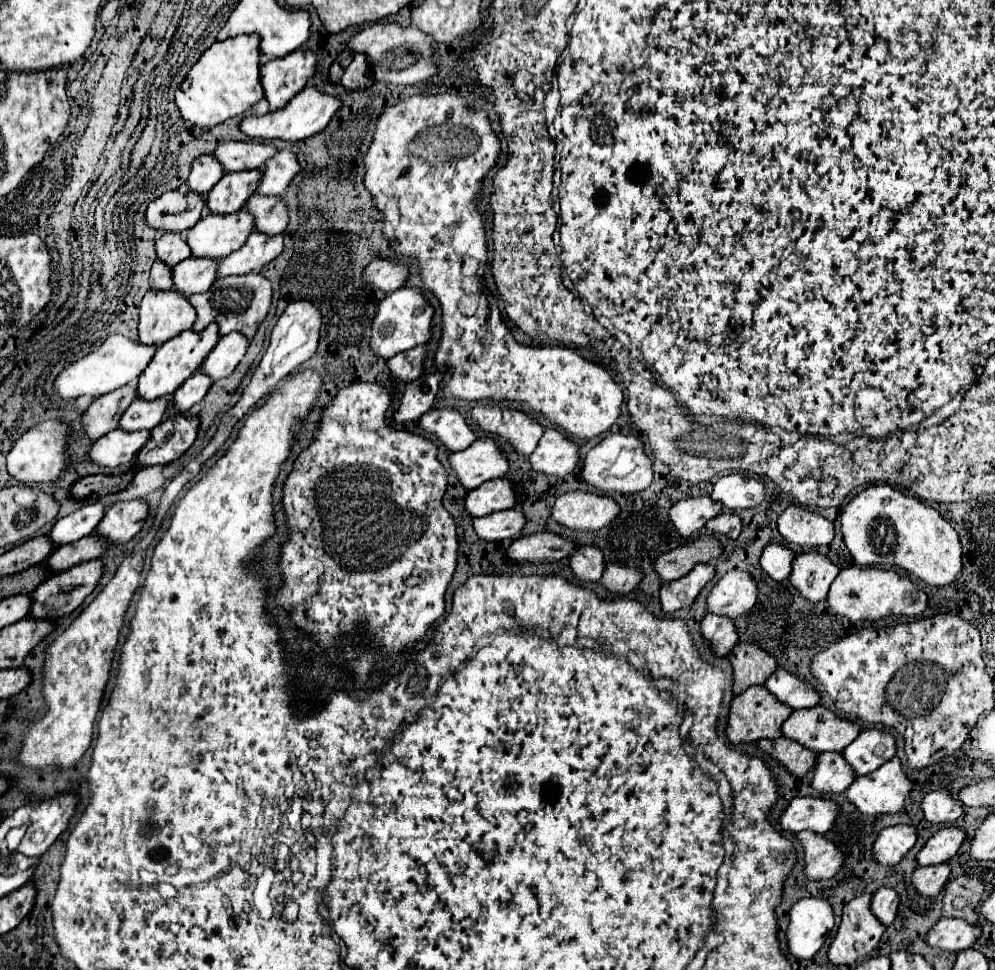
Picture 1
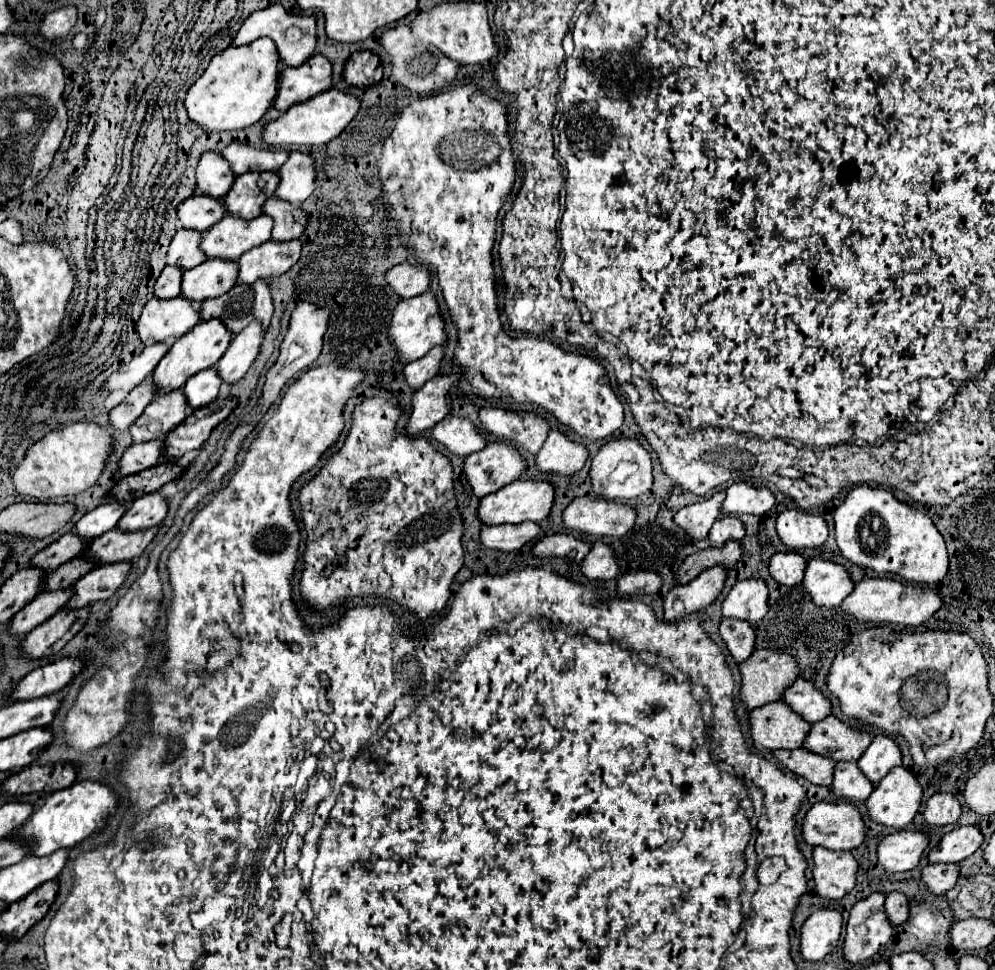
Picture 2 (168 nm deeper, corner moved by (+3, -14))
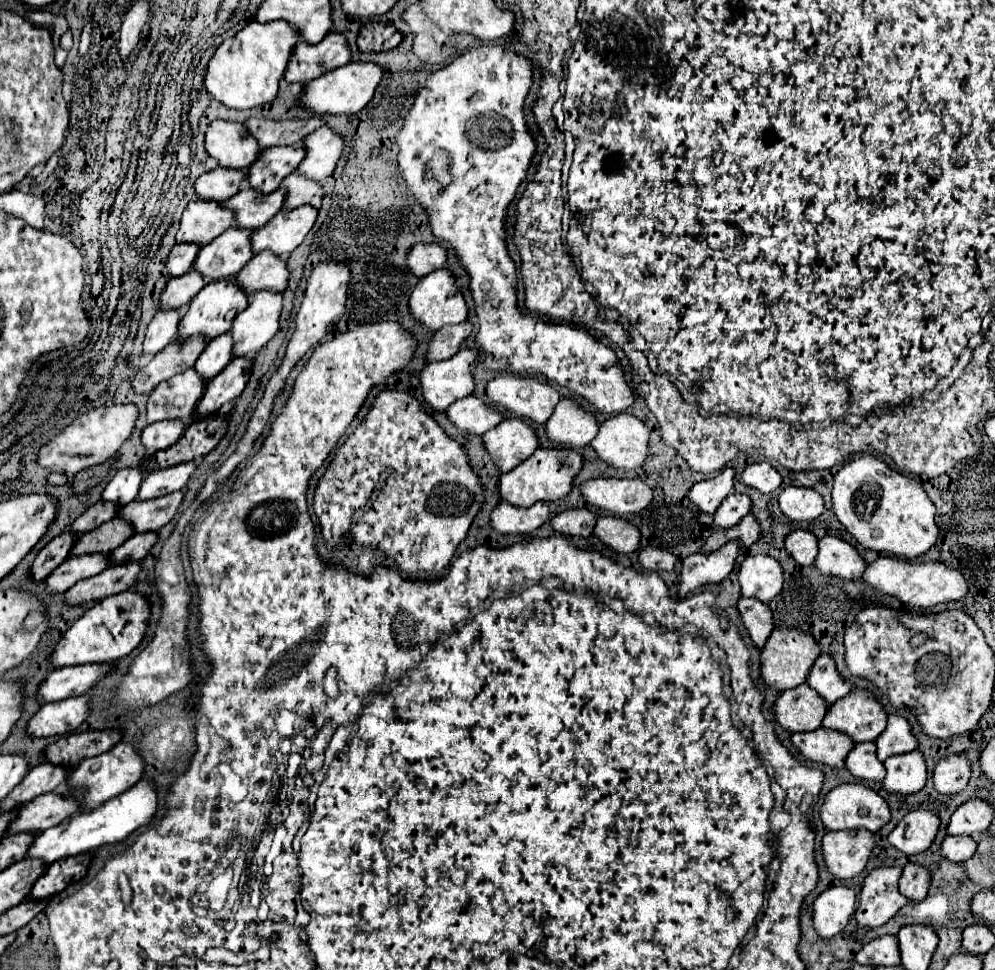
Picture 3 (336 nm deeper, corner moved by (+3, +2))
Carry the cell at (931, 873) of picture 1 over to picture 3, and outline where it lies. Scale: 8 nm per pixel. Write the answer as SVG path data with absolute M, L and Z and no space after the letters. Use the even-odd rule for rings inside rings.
M947 836L941 844L941 852L951 862L965 862L975 854L977 842L971 836Z

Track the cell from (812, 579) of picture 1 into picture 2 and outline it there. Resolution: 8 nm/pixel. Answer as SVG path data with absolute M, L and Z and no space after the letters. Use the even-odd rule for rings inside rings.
M811 558L807 562L803 588L815 606L837 608L853 590L853 582L843 566L823 558Z

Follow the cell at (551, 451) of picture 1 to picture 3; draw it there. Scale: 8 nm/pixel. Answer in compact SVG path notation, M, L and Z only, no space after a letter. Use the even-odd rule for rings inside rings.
M563 398L547 422L547 436L553 444L581 448L593 440L597 428L599 424L593 414L585 412L575 400Z

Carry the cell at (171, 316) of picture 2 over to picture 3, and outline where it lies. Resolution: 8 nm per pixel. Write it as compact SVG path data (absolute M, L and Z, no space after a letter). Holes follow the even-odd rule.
M195 270L183 276L171 278L165 292L161 294L161 308L175 308L175 310L185 308L203 286L205 286L205 280Z

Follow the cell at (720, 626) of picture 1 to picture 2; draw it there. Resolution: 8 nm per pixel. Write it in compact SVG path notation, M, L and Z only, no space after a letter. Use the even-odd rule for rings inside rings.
M725 618L725 620L721 620L719 634L721 634L725 646L729 648L731 656L735 658L735 662L743 662L751 656L753 644L755 644L755 632L747 622Z

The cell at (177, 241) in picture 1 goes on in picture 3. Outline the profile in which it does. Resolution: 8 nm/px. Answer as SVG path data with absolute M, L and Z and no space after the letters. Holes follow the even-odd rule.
M189 202L181 218L177 242L195 242L205 246L223 234L231 224L235 224L235 214L223 208L219 202Z

